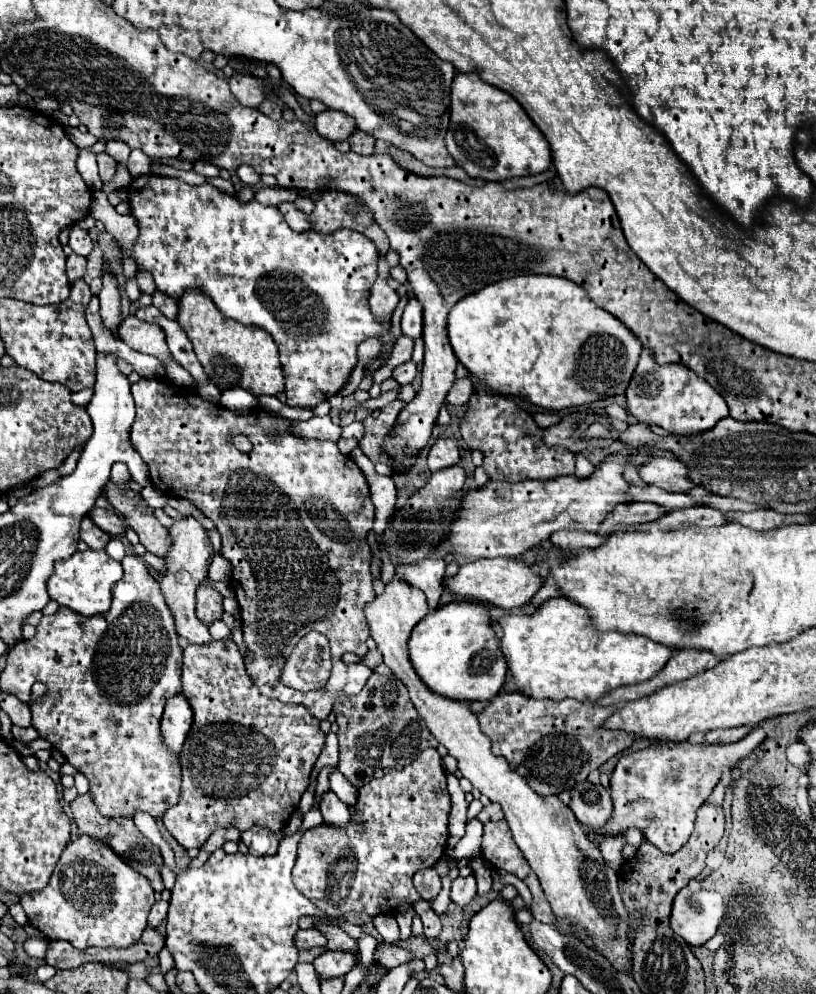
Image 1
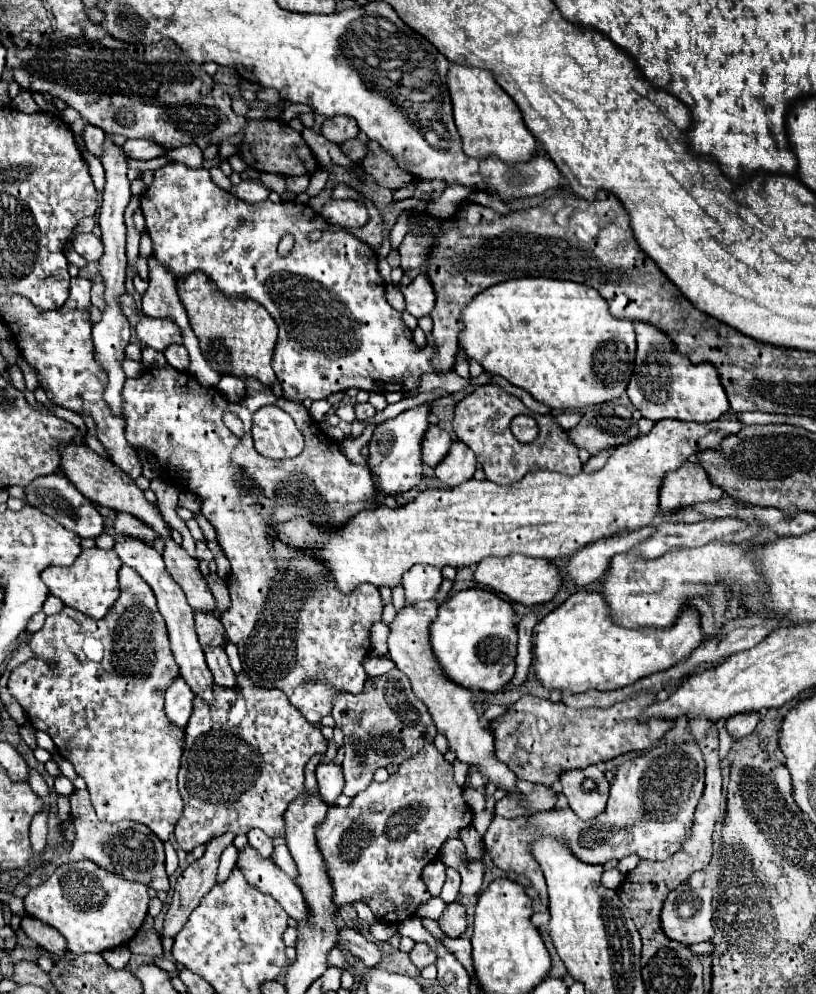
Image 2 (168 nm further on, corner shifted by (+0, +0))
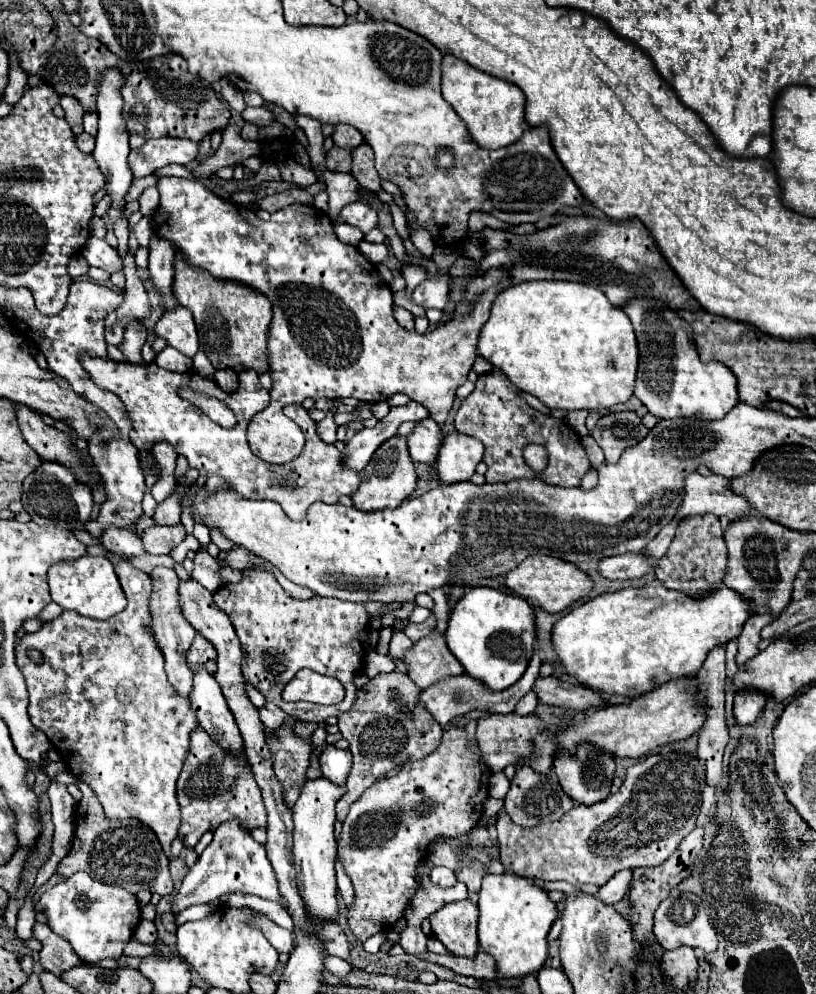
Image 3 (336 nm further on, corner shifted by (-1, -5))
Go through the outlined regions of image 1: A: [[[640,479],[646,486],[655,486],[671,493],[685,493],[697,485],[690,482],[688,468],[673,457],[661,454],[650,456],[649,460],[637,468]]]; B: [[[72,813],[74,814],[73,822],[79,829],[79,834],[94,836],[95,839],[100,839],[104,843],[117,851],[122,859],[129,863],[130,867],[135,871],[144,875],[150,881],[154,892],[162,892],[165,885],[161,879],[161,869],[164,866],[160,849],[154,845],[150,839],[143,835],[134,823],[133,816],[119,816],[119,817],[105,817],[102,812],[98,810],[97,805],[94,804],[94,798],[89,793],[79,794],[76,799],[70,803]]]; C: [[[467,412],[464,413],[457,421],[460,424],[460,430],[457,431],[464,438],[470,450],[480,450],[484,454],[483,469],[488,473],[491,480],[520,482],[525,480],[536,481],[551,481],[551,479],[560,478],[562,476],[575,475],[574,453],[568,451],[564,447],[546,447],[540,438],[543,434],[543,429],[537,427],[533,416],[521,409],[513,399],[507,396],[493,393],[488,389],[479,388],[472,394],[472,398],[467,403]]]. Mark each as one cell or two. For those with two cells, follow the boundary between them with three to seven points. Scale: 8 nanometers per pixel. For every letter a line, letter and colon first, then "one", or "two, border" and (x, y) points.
A: one
B: one
C: one

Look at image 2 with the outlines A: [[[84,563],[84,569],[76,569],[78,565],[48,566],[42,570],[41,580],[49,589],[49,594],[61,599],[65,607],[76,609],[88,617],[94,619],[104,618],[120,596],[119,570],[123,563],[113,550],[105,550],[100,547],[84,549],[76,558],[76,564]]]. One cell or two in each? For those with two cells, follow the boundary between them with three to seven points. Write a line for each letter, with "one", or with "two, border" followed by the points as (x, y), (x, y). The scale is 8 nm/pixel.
A: one

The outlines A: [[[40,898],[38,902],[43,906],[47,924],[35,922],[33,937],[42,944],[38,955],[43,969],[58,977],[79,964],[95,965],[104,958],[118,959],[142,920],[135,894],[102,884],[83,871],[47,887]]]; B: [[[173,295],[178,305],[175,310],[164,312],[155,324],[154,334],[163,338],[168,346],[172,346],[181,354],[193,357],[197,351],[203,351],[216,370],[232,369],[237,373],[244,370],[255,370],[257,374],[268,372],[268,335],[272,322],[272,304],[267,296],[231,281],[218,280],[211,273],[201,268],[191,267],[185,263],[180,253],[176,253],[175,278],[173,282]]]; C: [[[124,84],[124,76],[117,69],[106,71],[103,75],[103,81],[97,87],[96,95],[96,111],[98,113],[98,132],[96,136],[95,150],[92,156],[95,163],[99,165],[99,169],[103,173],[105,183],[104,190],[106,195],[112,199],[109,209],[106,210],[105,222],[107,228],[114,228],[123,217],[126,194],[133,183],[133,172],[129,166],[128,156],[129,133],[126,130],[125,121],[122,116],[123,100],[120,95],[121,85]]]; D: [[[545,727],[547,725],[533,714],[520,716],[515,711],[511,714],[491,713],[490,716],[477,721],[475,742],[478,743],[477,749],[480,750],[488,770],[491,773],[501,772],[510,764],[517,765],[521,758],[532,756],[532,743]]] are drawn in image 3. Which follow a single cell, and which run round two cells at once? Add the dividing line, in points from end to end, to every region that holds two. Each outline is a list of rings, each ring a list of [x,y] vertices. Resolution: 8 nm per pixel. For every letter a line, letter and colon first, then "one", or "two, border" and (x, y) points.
A: two, border (47, 923), (70, 944), (74, 953), (84, 962)
B: two, border (178, 305), (182, 305), (192, 316), (200, 350)
C: one
D: one

